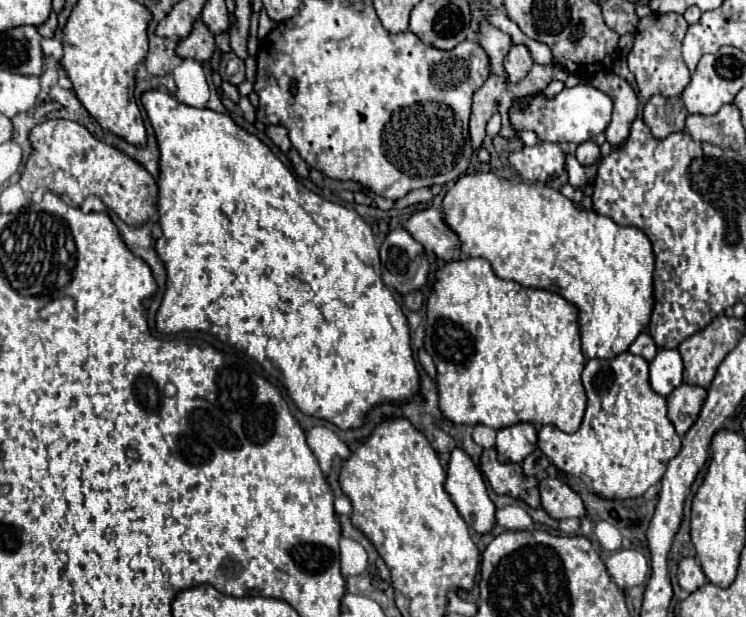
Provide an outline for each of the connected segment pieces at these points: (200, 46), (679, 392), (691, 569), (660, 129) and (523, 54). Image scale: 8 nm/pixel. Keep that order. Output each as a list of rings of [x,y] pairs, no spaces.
[[[204,21],[194,23],[192,33],[180,41],[176,53],[184,59],[194,59],[200,63],[208,63],[212,59],[212,55],[216,53],[216,41]]]
[[[682,383],[670,397],[666,397],[666,401],[668,401],[668,419],[672,421],[672,425],[676,427],[676,433],[680,437],[698,419],[698,413],[704,405],[706,395],[708,395],[708,391],[704,387]]]
[[[686,557],[686,559],[680,561],[680,565],[678,565],[678,583],[680,583],[680,587],[682,587],[684,591],[694,593],[694,591],[700,589],[706,581],[708,581],[708,579],[706,579],[706,575],[704,575],[704,571],[702,571],[702,567],[698,565],[696,559]]]
[[[654,95],[644,107],[644,123],[650,127],[654,139],[664,139],[674,131],[684,129],[686,109],[680,97]]]
[[[524,45],[510,47],[508,55],[504,57],[504,71],[506,71],[510,83],[522,81],[528,75],[528,71],[532,69],[532,65],[534,63],[532,63],[530,53],[528,53],[528,49]]]

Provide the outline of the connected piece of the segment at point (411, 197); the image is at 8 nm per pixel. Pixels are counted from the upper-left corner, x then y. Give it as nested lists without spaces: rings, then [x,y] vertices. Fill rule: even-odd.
[[[430,187],[430,189],[416,189],[416,191],[410,191],[406,197],[398,199],[394,203],[396,209],[404,209],[408,205],[418,205],[418,203],[428,203],[432,201],[432,197],[436,197],[440,193],[440,187]]]

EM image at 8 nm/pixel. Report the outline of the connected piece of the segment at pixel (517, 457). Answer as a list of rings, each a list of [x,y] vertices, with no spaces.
[[[516,423],[512,427],[504,427],[496,437],[498,461],[502,463],[522,463],[538,443],[538,431],[532,423]]]

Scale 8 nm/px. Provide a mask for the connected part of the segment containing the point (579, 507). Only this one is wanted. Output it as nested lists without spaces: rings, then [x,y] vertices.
[[[546,477],[540,479],[540,495],[542,495],[542,509],[554,519],[582,519],[586,515],[586,507],[582,499],[562,481]]]

